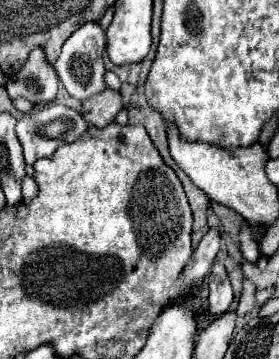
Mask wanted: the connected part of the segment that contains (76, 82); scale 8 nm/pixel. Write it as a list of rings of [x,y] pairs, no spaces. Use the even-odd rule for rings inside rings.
[[[84,23],[66,43],[60,53],[60,57],[54,63],[54,71],[58,73],[60,81],[64,83],[66,91],[74,99],[88,99],[92,95],[98,95],[106,89],[104,73],[106,67],[102,63],[102,51],[104,51],[104,33],[98,23]],[[100,61],[100,69],[94,69],[94,65]]]

